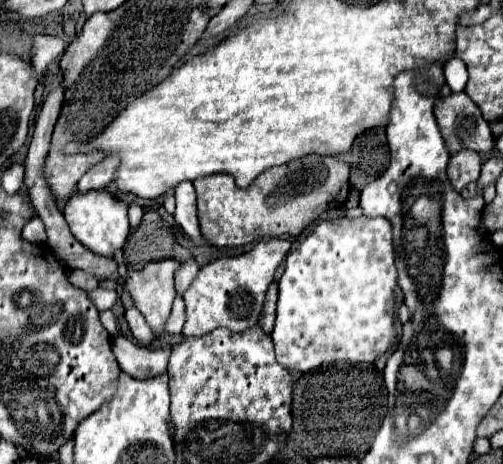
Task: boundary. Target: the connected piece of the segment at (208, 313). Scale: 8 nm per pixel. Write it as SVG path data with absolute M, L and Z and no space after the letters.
M270 238L270 240L258 242L246 254L232 256L232 258L220 258L220 260L214 260L202 266L198 272L198 278L184 294L186 322L184 322L182 334L186 338L192 338L192 336L210 334L214 328L220 328L220 326L232 332L244 332L256 326L268 286L272 284L276 268L286 258L288 250L290 250L288 240Z

